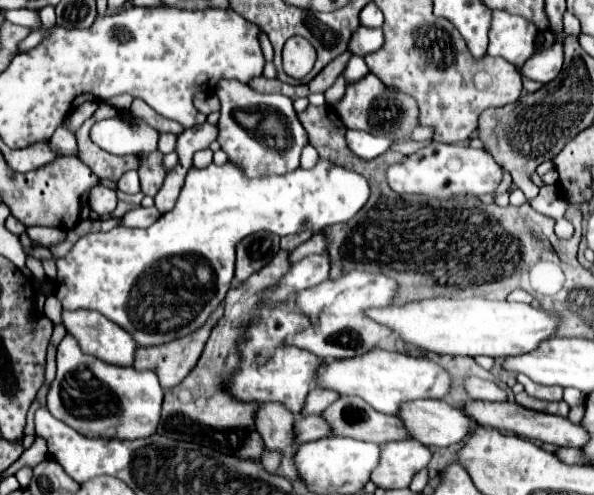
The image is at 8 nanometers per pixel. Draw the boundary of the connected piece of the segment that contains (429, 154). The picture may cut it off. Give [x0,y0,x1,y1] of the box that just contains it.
[387,143,501,201]

